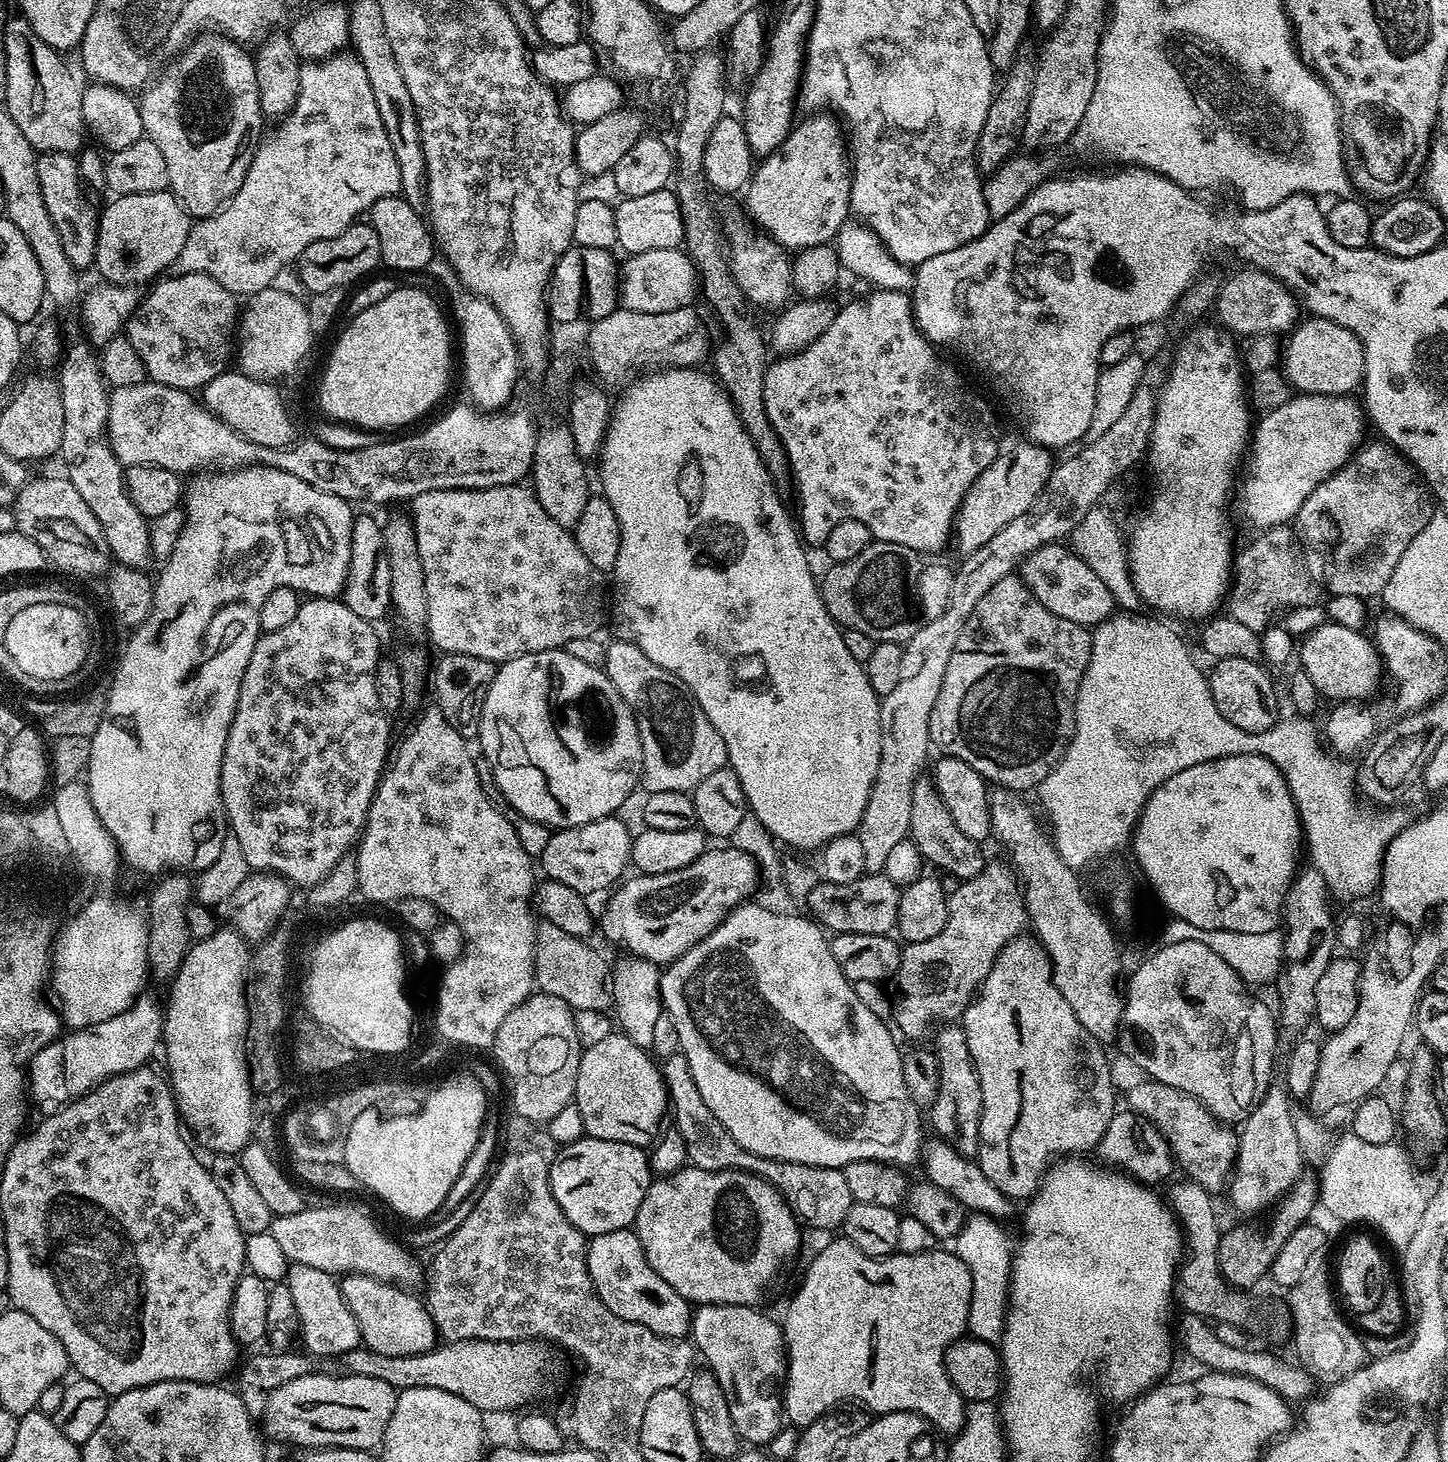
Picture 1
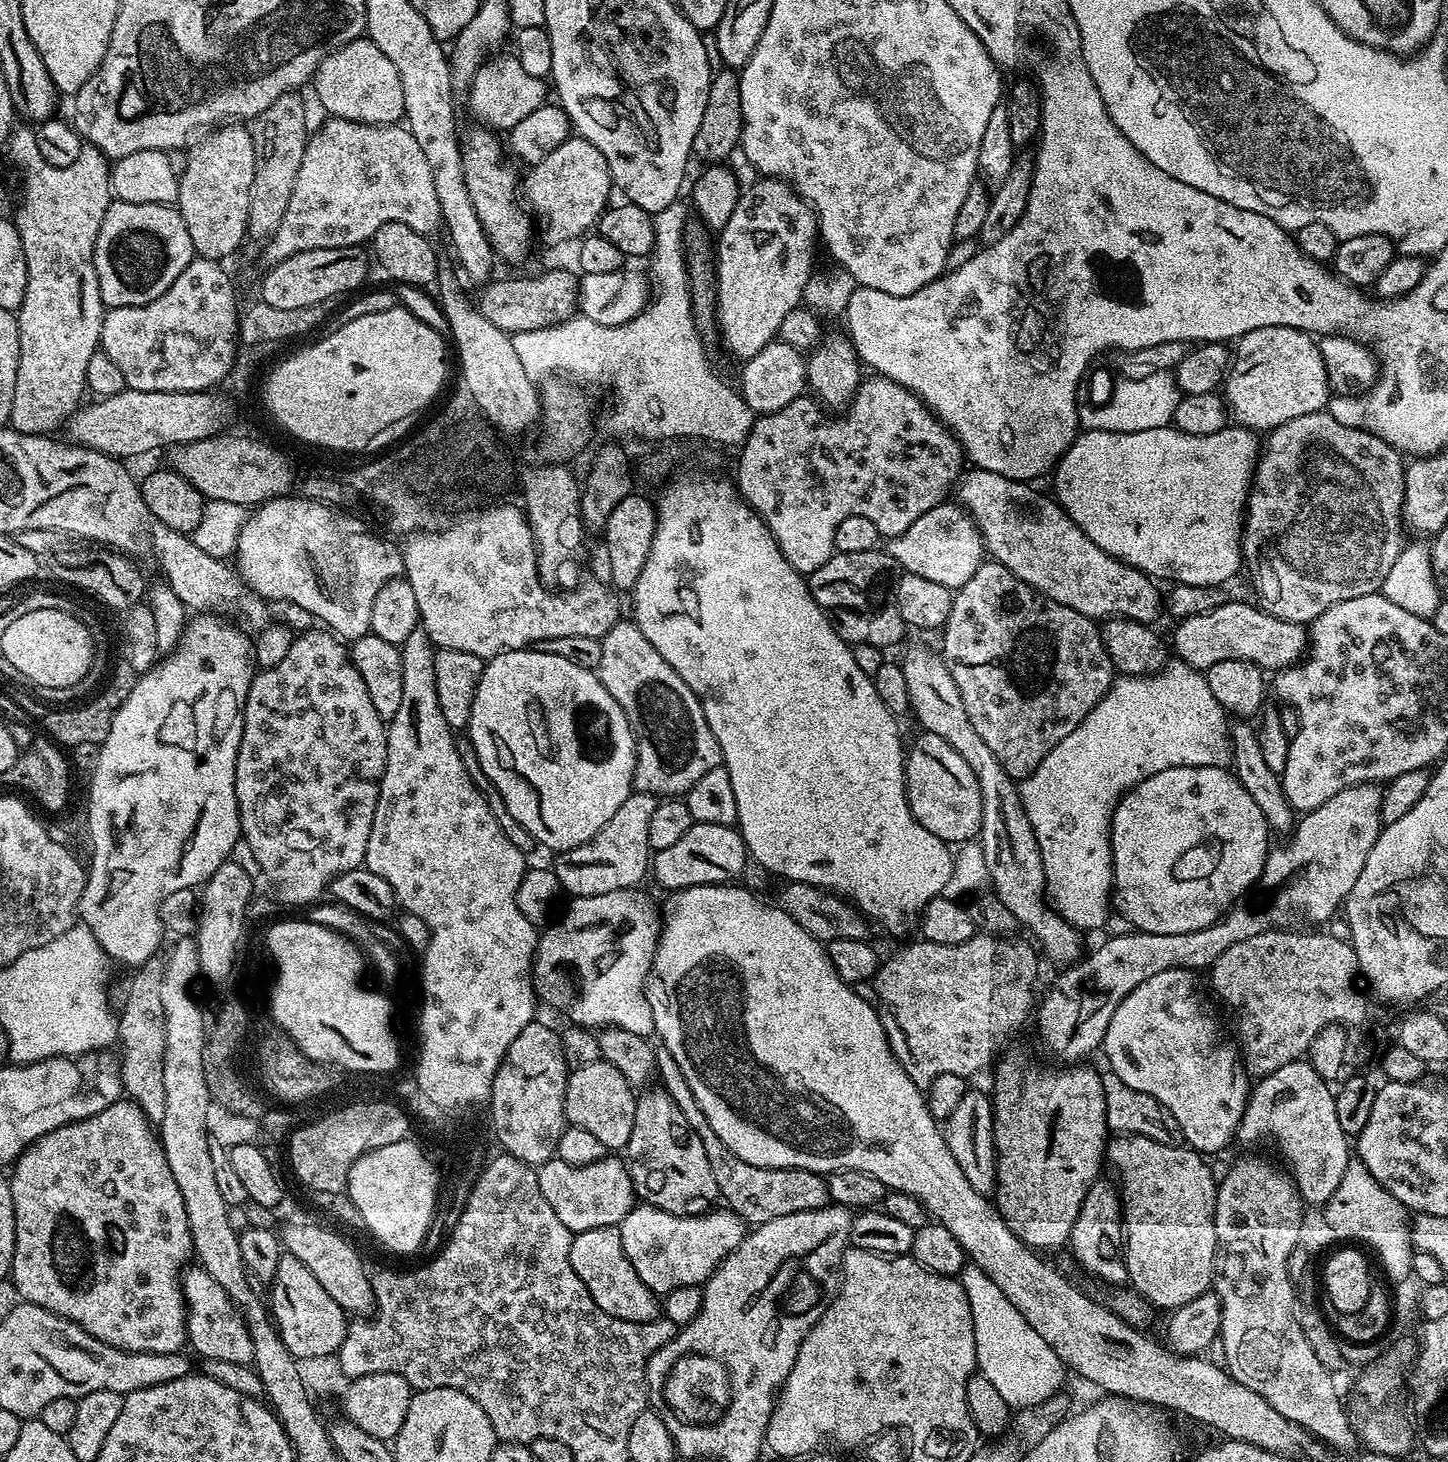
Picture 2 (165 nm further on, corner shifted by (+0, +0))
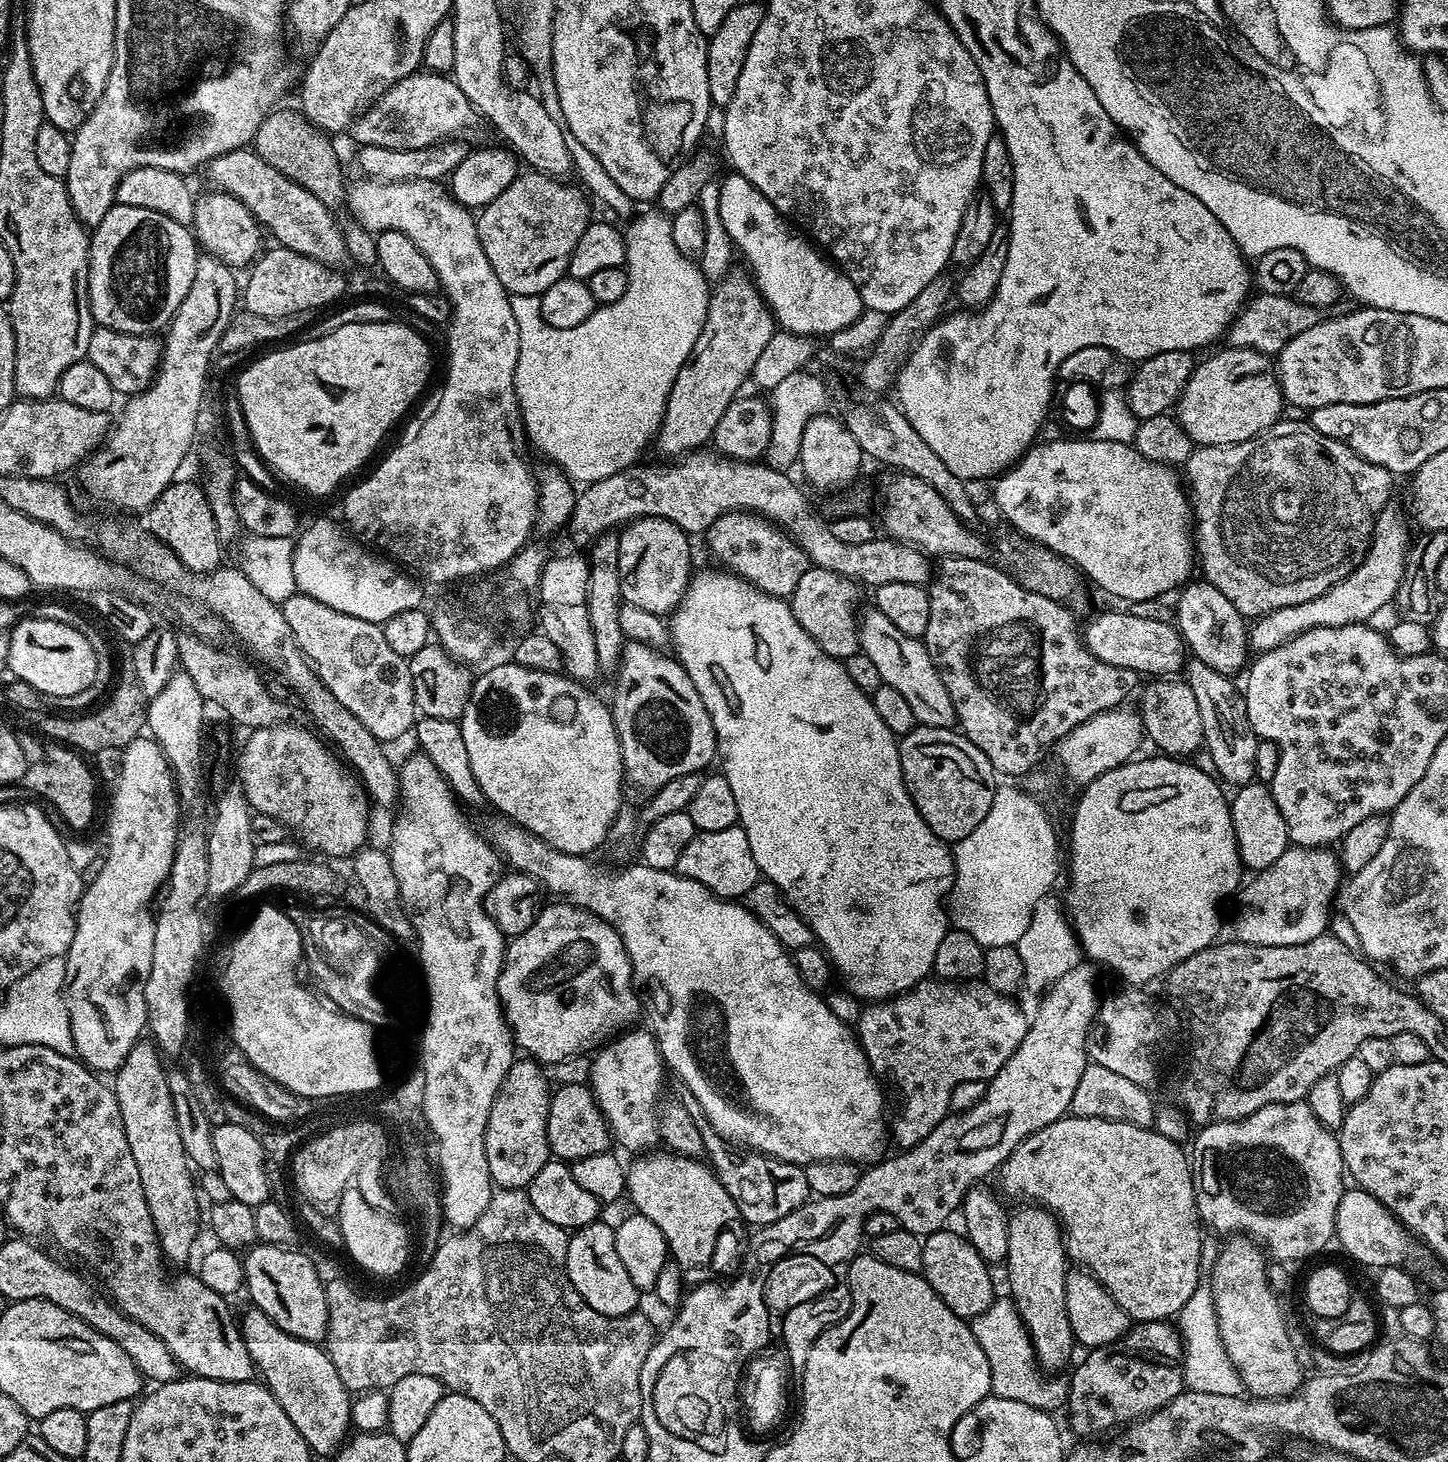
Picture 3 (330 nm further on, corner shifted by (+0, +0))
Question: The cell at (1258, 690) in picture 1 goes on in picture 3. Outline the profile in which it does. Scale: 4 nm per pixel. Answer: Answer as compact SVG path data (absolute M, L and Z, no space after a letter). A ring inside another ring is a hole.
M1203 578L1185 584L1179 589L1179 596L1180 601L1174 604L1174 623L1191 655L1206 662L1206 666L1214 666L1214 670L1224 676L1235 677L1236 672L1243 673L1250 660L1250 628L1234 602L1230 602L1218 586L1209 584Z

